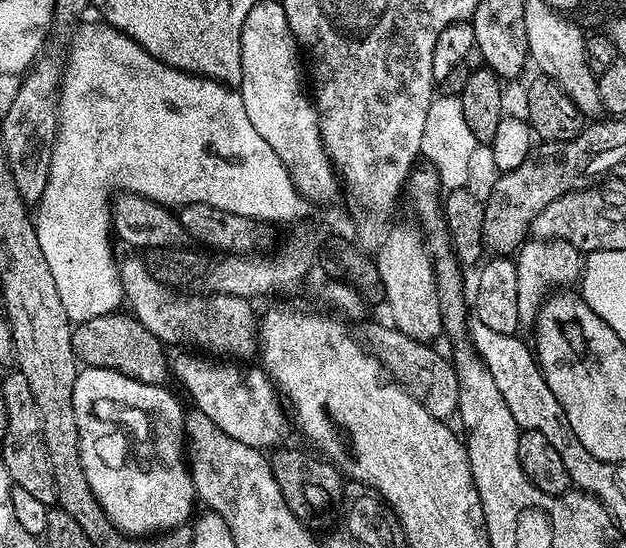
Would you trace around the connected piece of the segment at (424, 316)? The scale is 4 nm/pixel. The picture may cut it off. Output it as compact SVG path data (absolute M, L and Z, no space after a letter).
M392 225L377 247L376 266L381 276L385 306L391 309L390 321L405 336L418 342L434 343L441 334L439 299L433 296L435 289L435 267L431 252L427 249L424 235L411 226Z

